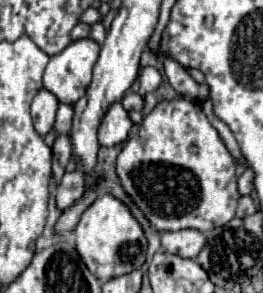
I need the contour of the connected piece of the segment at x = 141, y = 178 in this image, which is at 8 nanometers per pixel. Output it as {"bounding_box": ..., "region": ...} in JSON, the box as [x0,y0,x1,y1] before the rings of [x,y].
{"bounding_box":[116,97,240,233],"region":[[[188,97],[160,101],[144,117],[144,121],[130,133],[130,139],[124,143],[116,159],[116,173],[122,189],[150,221],[152,229],[160,233],[180,229],[198,229],[204,233],[214,227],[222,227],[234,217],[240,199],[235,159],[224,147],[220,135],[216,135],[216,129],[208,123],[202,107]]]}

